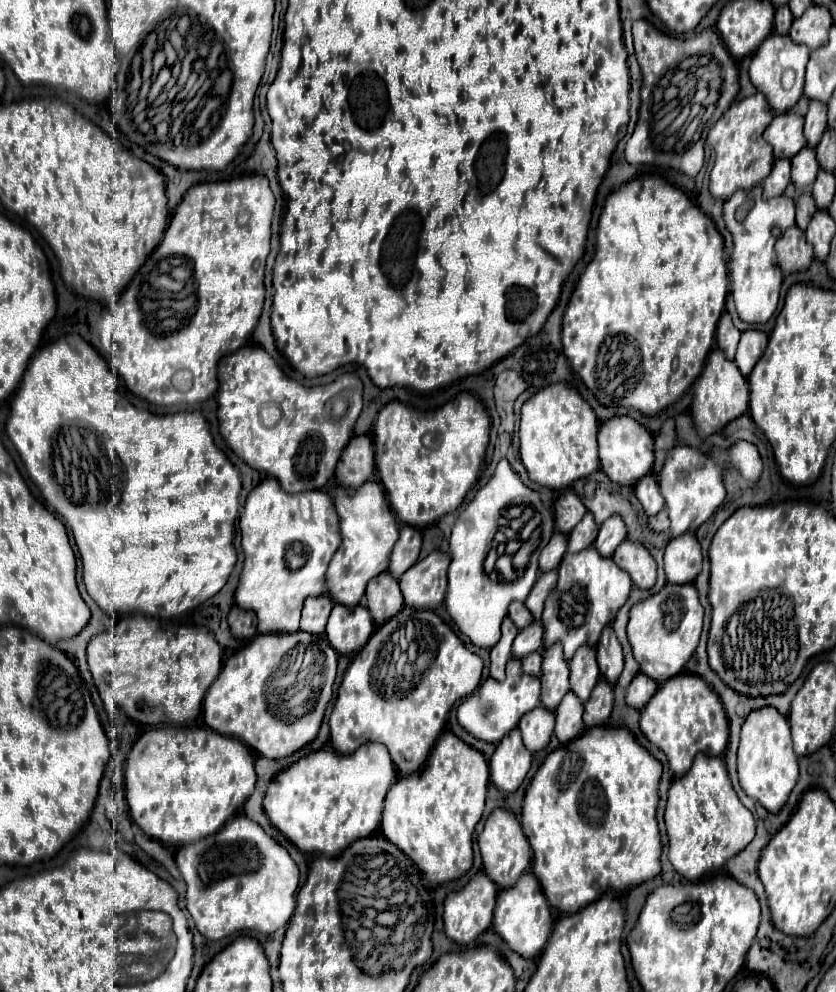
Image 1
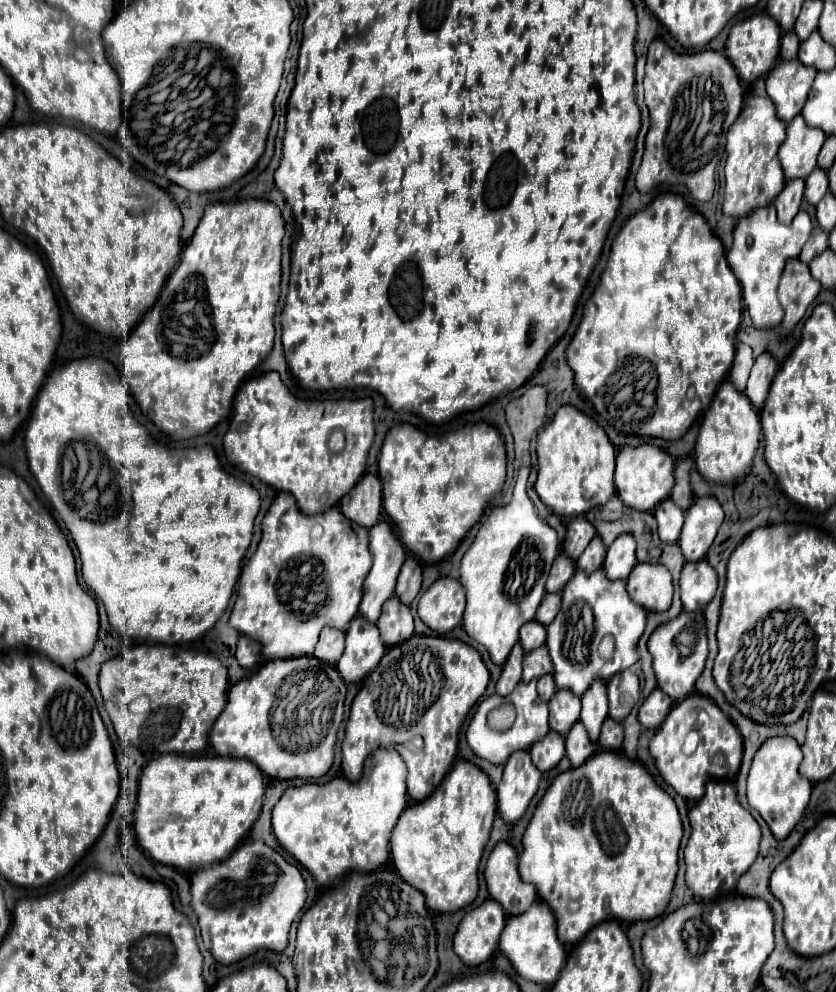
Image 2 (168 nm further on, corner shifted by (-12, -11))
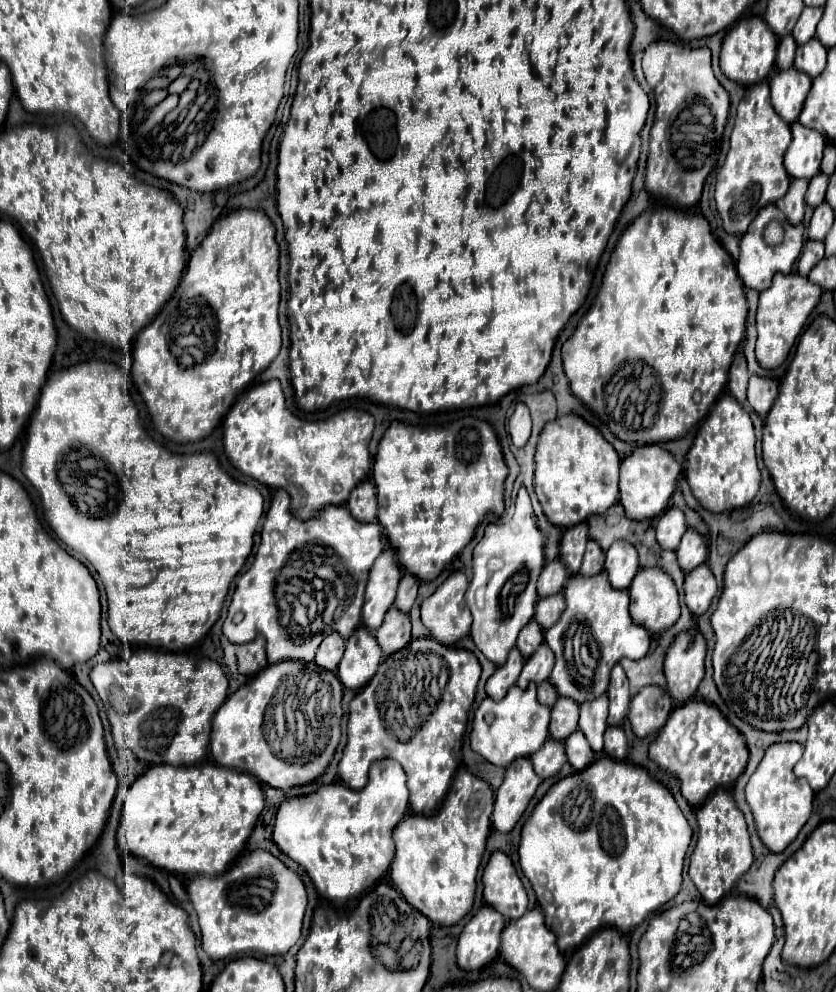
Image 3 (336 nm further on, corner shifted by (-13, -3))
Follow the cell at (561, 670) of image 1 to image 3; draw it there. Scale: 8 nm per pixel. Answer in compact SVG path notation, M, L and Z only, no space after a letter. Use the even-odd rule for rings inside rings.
M558 697L550 717L550 737L564 741L578 729L578 703L570 697Z

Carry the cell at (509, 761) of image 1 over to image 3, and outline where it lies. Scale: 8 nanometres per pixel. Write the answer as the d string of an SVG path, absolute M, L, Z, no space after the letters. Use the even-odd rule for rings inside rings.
M514 759L514 763L506 769L502 785L496 791L492 813L494 829L508 833L526 811L538 785L540 779L532 769L530 759Z

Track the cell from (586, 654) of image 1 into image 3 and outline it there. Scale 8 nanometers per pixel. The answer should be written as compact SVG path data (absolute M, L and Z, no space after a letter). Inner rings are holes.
M600 695L592 699L592 703L580 705L580 723L578 729L586 735L590 747L600 753L602 751L602 735L606 731L606 717L608 717L608 695Z

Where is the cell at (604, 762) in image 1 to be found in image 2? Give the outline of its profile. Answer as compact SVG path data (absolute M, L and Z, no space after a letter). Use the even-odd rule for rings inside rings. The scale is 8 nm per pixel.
M601 751L589 757L585 765L561 773L545 791L523 833L519 875L525 883L533 883L541 901L551 907L559 941L577 945L601 921L635 923L665 911L679 869L681 839L683 821L675 799L653 781L639 761Z

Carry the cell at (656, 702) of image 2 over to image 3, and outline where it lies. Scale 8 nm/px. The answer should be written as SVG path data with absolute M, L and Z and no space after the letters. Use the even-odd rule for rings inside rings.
M644 687L632 701L628 719L638 737L656 733L672 711L672 697L662 687Z

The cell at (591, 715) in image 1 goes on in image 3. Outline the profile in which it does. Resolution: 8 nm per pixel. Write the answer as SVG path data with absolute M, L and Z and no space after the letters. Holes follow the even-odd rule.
M608 727L604 733L604 753L610 755L612 759L626 759L628 753L628 741L624 735L624 729L618 727Z

